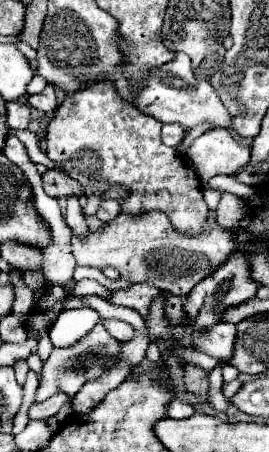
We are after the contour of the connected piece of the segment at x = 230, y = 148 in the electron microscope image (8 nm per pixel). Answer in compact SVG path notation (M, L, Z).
M210 129L188 147L186 161L200 179L236 175L250 161L250 149L236 143L226 129Z

